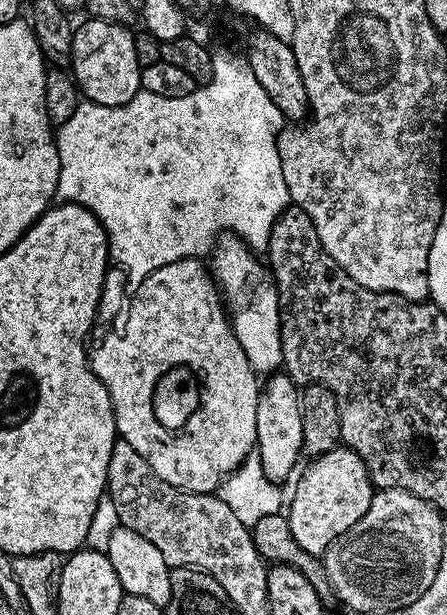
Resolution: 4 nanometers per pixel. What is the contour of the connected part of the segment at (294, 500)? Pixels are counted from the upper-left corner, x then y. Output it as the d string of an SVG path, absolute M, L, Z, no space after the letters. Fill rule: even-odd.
M336 448L324 454L312 457L307 467L302 467L298 475L299 483L295 486L295 491L289 494L289 505L285 513L287 523L293 532L293 540L305 548L305 552L321 556L365 512L369 512L369 504L373 487L371 477L367 471L367 465L357 456L357 452L346 448Z

